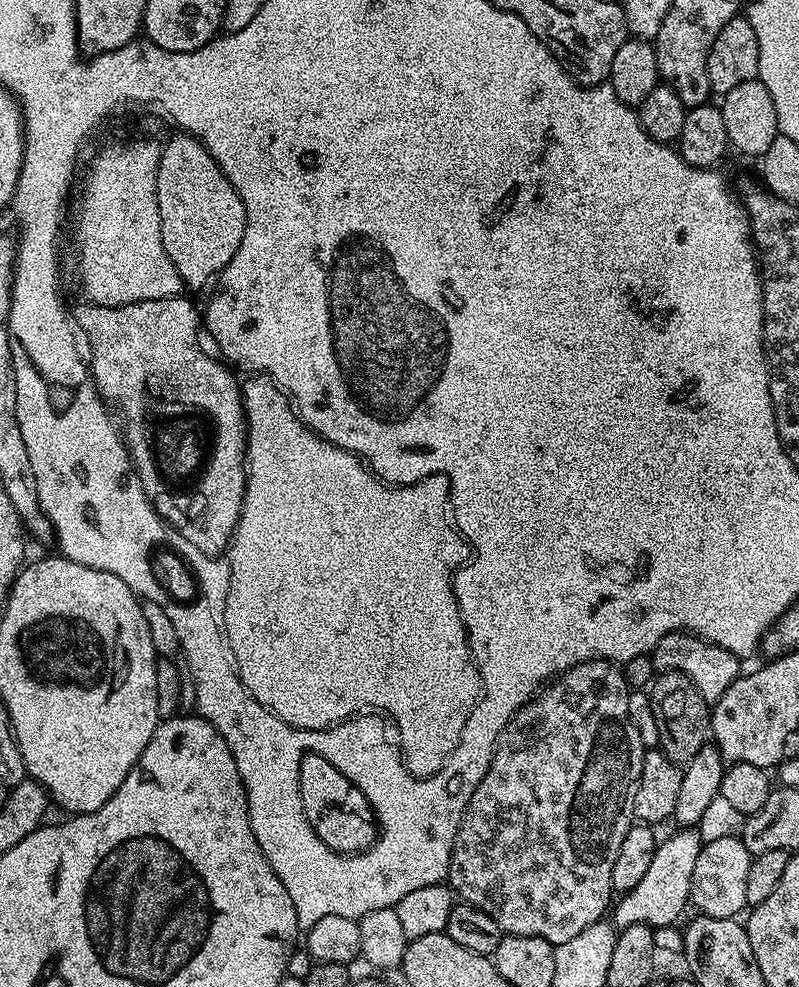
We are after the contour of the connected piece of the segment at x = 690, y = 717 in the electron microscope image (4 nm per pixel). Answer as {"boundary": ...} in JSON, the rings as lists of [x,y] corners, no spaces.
{"boundary":[[[681,672],[659,673],[650,686],[651,708],[658,725],[659,751],[679,764],[686,764],[690,758],[707,743],[711,733],[711,705],[709,701]]]}

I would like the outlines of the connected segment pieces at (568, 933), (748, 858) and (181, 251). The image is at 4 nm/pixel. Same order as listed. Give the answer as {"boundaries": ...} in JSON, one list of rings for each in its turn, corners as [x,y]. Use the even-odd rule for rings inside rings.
{"boundaries":[[[[591,660],[574,666],[541,688],[533,696],[532,701],[518,709],[515,718],[504,727],[504,733],[496,743],[492,755],[490,770],[486,770],[486,778],[478,782],[478,790],[474,790],[464,811],[456,840],[452,843],[452,861],[447,879],[453,893],[463,903],[489,915],[497,923],[501,933],[509,936],[546,938],[546,942],[555,946],[562,942],[570,942],[570,938],[582,934],[586,926],[594,926],[594,922],[605,919],[614,900],[610,870],[614,870],[614,858],[618,858],[618,849],[622,846],[622,838],[626,838],[626,830],[634,823],[634,794],[642,774],[642,762],[646,751],[638,730],[628,719],[629,691],[619,663],[610,660]]],[[[739,835],[705,843],[698,854],[698,863],[694,866],[692,879],[691,903],[694,908],[696,904],[695,911],[710,918],[730,920],[739,917],[739,912],[743,913],[749,907],[746,898],[746,878],[750,878],[752,857]]],[[[176,134],[172,141],[160,150],[158,162],[158,214],[162,226],[162,246],[166,246],[166,254],[170,254],[170,262],[178,270],[185,285],[189,289],[200,288],[204,283],[215,281],[224,269],[222,262],[230,262],[242,242],[242,234],[246,230],[242,198],[234,190],[234,186],[226,178],[224,171],[214,162],[214,158],[204,149],[202,141],[195,136]]]]}

